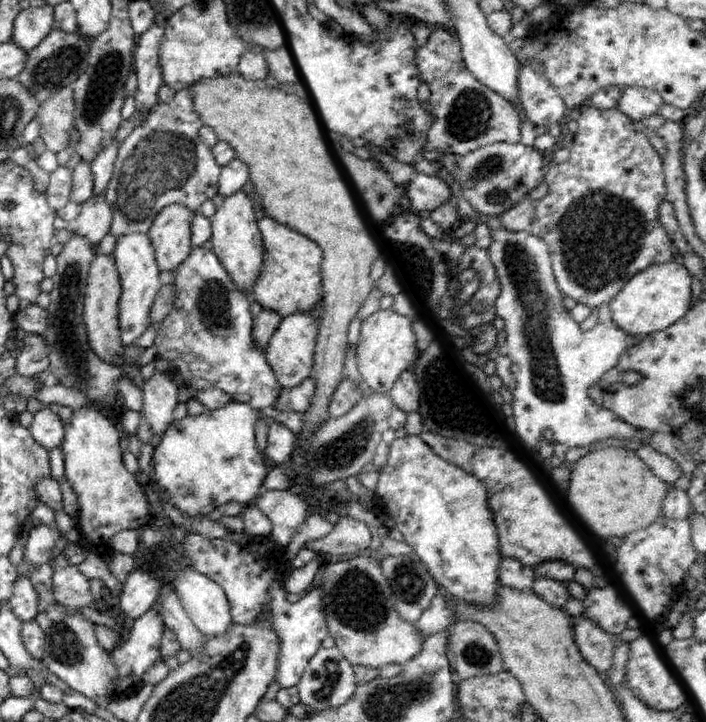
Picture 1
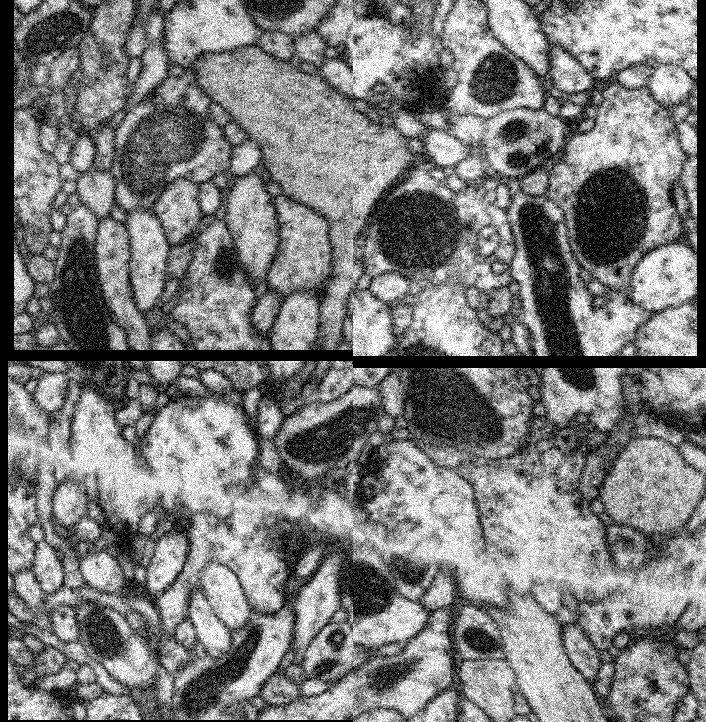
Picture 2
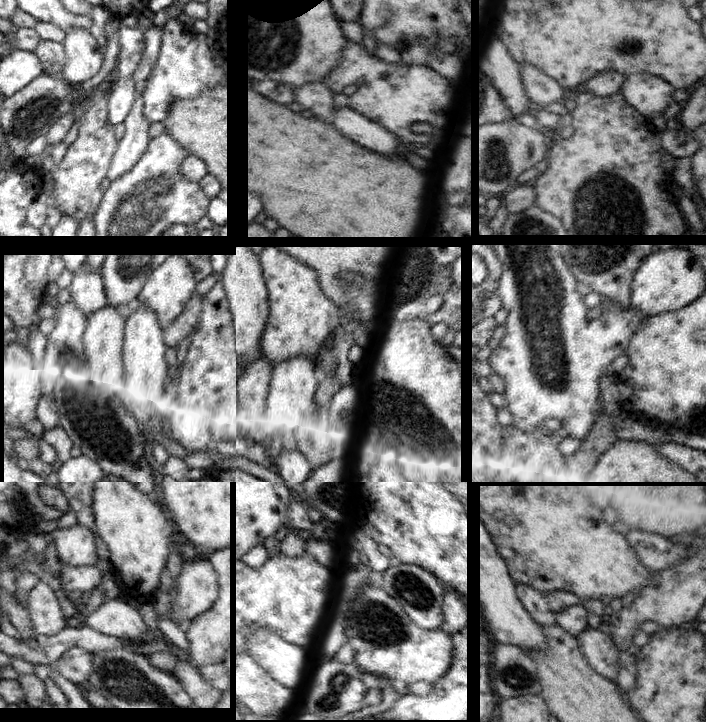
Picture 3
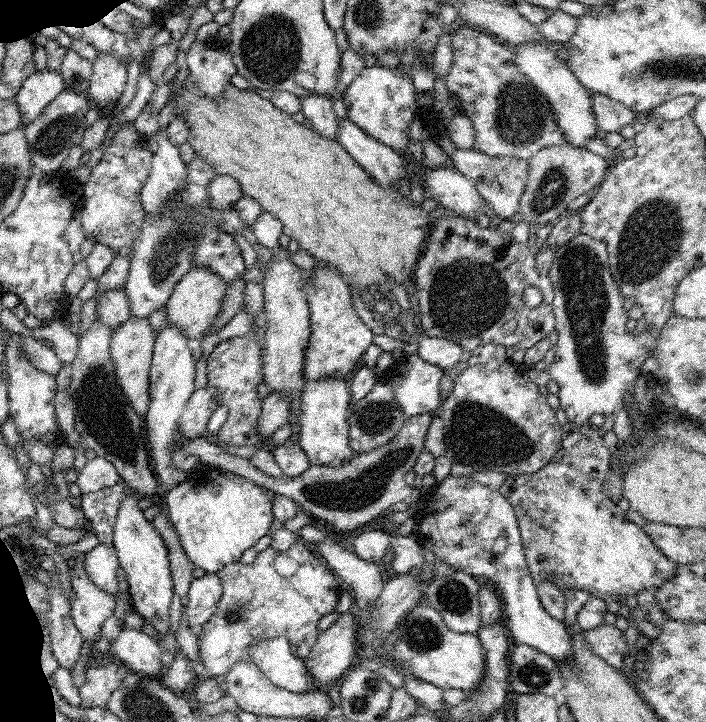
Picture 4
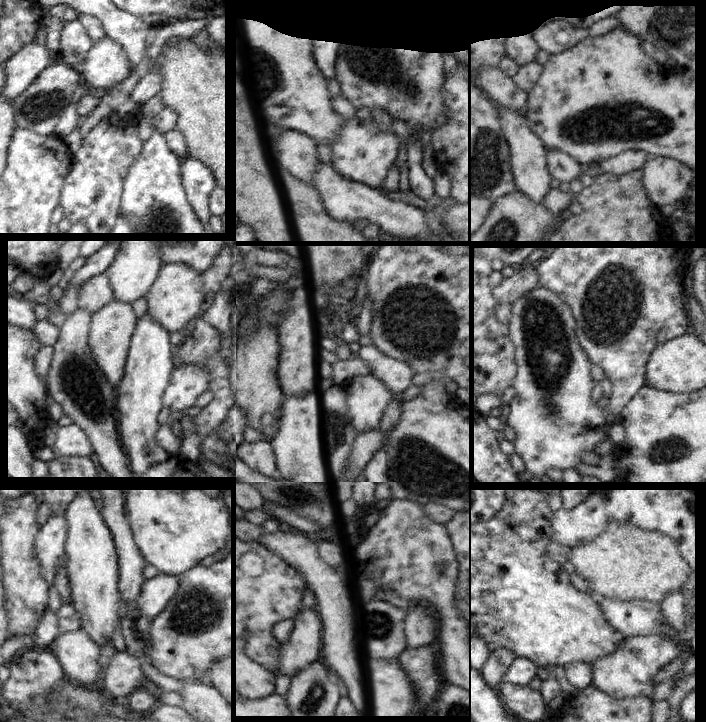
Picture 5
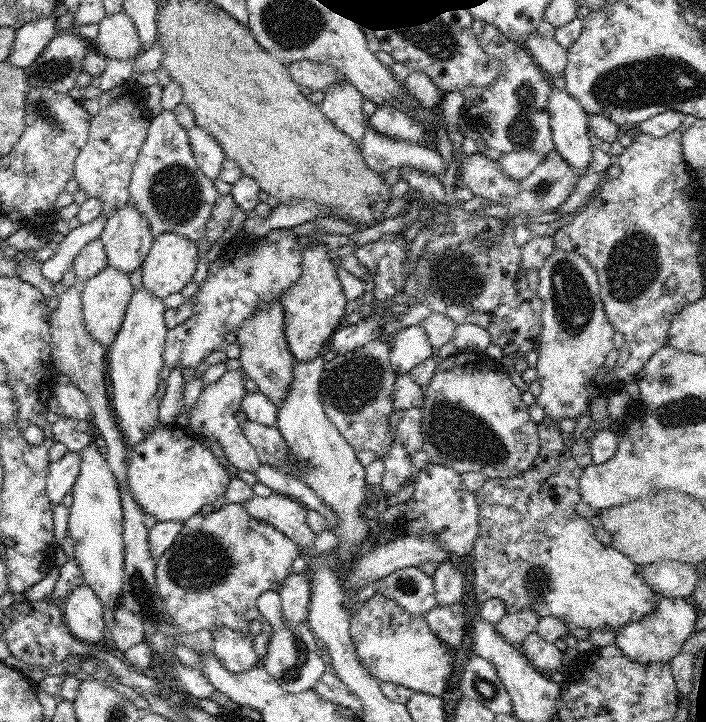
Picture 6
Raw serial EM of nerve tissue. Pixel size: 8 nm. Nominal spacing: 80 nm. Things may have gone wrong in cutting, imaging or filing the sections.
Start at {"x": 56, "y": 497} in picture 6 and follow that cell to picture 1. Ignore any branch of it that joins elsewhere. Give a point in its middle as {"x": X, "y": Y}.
{"x": 43, "y": 538}

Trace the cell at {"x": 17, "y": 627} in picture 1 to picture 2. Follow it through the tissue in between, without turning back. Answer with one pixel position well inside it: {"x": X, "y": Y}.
{"x": 28, "y": 587}

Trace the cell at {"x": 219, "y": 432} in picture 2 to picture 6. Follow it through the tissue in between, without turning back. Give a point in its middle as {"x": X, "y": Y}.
{"x": 170, "y": 476}

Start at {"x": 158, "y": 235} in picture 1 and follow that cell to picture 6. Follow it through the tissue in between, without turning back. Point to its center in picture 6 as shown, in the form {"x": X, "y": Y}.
{"x": 172, "y": 262}

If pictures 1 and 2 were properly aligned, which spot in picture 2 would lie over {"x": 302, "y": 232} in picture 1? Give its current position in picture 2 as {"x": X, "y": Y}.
{"x": 312, "y": 206}

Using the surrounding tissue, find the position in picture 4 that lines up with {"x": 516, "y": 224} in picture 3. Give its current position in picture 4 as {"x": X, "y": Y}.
{"x": 563, "y": 253}

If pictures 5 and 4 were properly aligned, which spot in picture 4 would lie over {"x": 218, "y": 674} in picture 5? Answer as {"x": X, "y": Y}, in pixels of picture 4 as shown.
{"x": 267, "y": 662}

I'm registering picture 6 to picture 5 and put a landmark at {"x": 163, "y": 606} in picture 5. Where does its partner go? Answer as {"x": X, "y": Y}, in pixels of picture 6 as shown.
{"x": 163, "y": 557}

